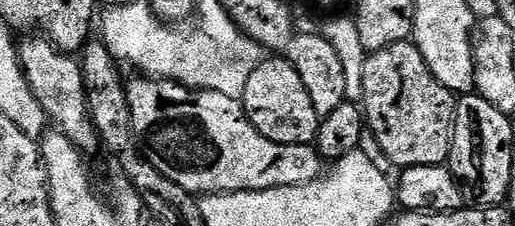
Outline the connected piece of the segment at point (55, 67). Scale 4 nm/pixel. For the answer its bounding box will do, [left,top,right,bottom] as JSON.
[18,34,102,154]

